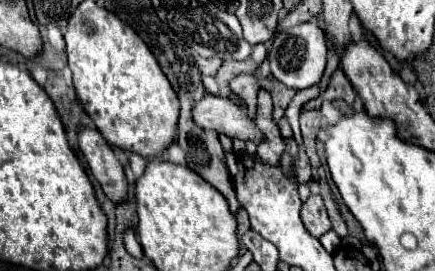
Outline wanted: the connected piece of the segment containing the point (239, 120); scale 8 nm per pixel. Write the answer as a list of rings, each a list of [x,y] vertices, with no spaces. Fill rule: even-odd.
[[[205,95],[193,109],[193,121],[201,129],[213,129],[231,139],[239,137],[241,141],[255,141],[257,145],[265,141],[263,131],[247,117],[245,109],[225,97]]]

